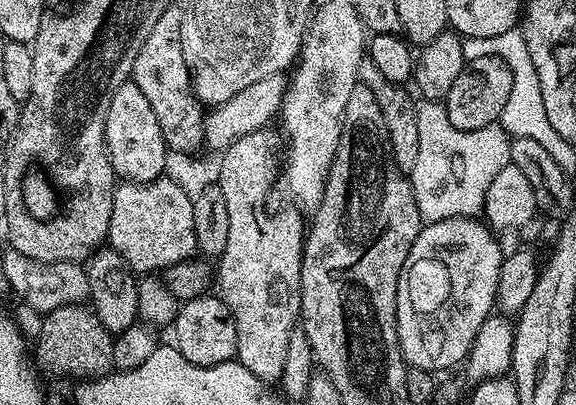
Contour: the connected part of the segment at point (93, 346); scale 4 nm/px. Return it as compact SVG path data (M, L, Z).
M89 305L56 308L41 321L42 327L38 330L38 358L36 354L39 367L47 366L58 374L83 374L81 377L86 380L105 375L113 367L112 348L115 335L110 334L104 324L100 324Z

